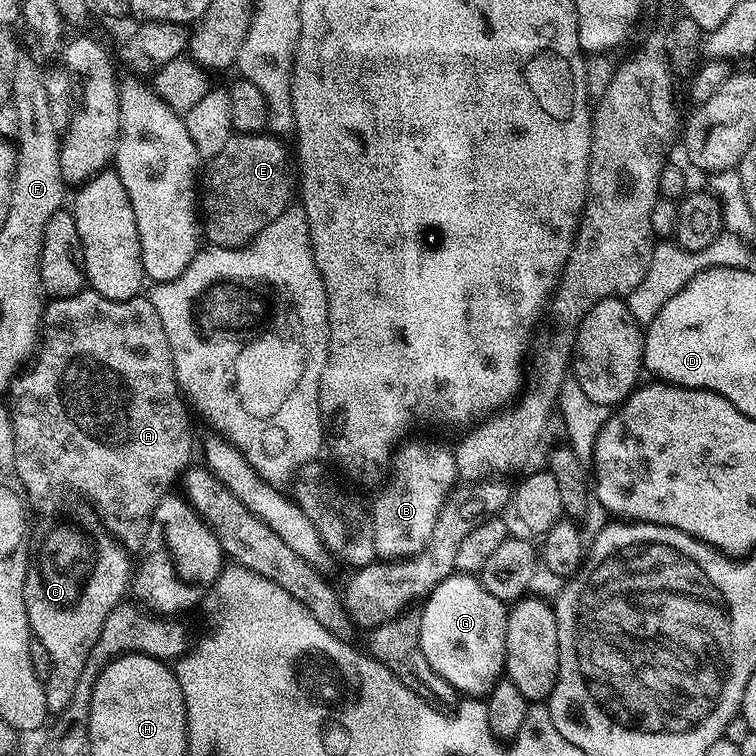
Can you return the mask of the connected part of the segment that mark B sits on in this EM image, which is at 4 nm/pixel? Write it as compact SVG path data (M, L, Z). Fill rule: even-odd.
M406 444L395 453L396 469L392 472L392 481L377 494L372 508L370 504L374 550L377 557L384 562L406 560L409 556L417 556L428 547L430 538L434 534L434 526L438 522L438 514L444 509L445 503L449 499L448 491L458 483L456 457L449 449L447 452L446 449L435 448L432 444Z

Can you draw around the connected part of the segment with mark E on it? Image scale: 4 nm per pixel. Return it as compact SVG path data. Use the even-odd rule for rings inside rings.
M234 134L221 152L207 161L198 192L198 212L202 217L202 236L209 245L242 248L288 208L294 196L294 180L288 177L284 143L272 134Z

